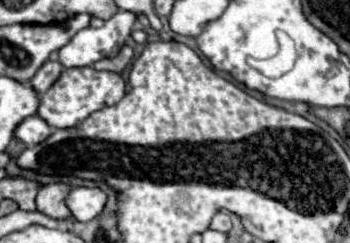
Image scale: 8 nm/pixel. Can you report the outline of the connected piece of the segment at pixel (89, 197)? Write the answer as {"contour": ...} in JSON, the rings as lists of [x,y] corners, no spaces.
{"contour":[[[76,187],[66,197],[66,205],[78,221],[92,221],[102,213],[108,195],[100,187]]]}

